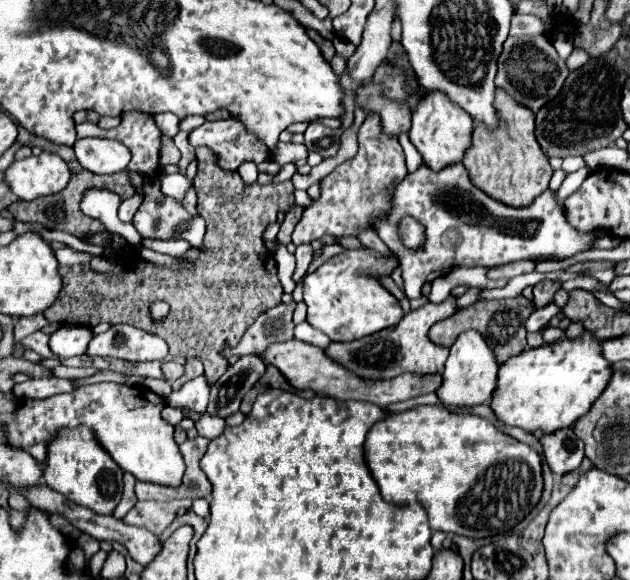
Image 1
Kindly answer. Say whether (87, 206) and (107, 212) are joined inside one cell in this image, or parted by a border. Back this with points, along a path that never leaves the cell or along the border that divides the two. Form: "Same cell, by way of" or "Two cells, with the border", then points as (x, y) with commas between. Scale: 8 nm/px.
Same cell, by way of (98, 206)

